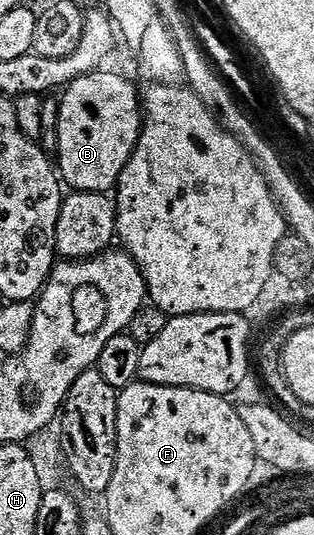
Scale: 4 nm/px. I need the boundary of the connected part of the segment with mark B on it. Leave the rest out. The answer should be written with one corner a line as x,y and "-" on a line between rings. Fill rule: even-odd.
93,76
90,80
84,78
76,79
68,85
69,93
65,96
65,101
61,104
61,117
57,120
57,156
55,152
55,164
59,169
59,176
66,185
70,184
73,192
100,193
109,194
120,185
121,176
127,171
129,163
133,160
133,153
137,149
140,142
141,130
143,127
143,100
139,95
139,88
132,84
129,80
124,80
121,76

